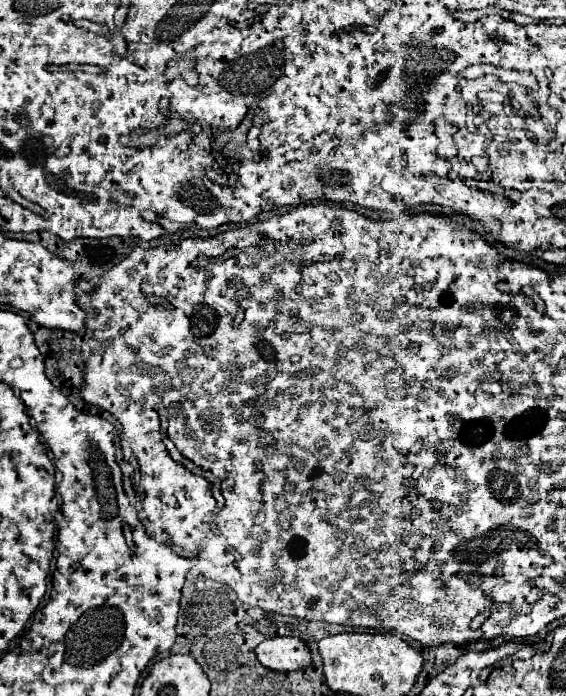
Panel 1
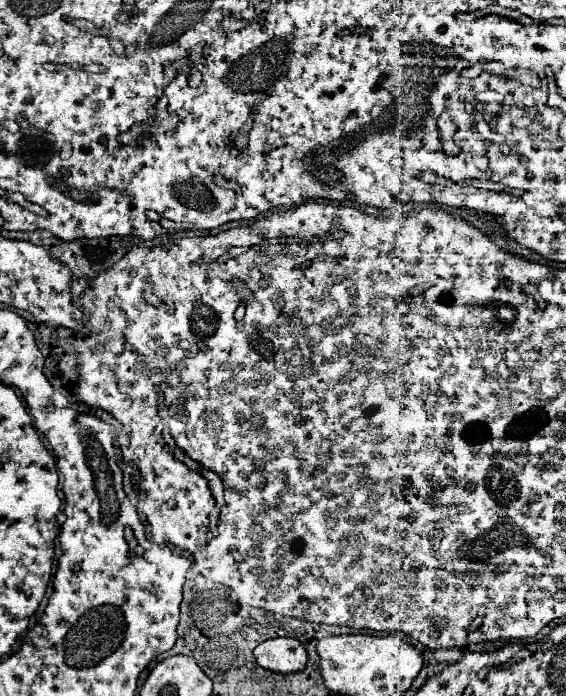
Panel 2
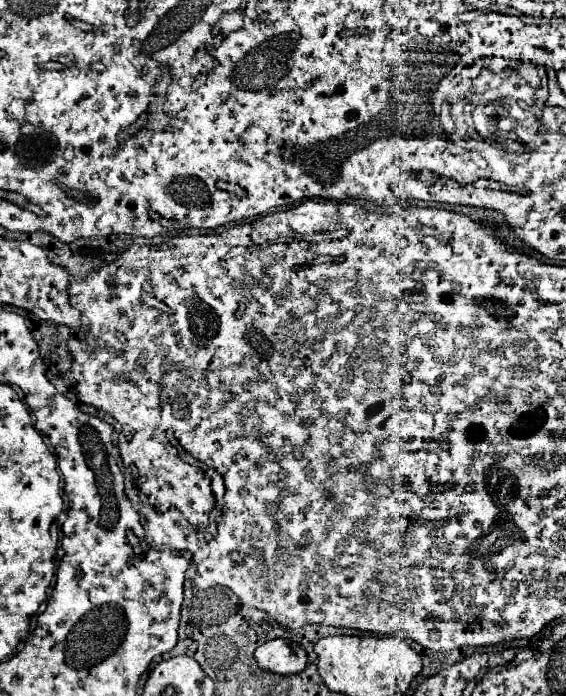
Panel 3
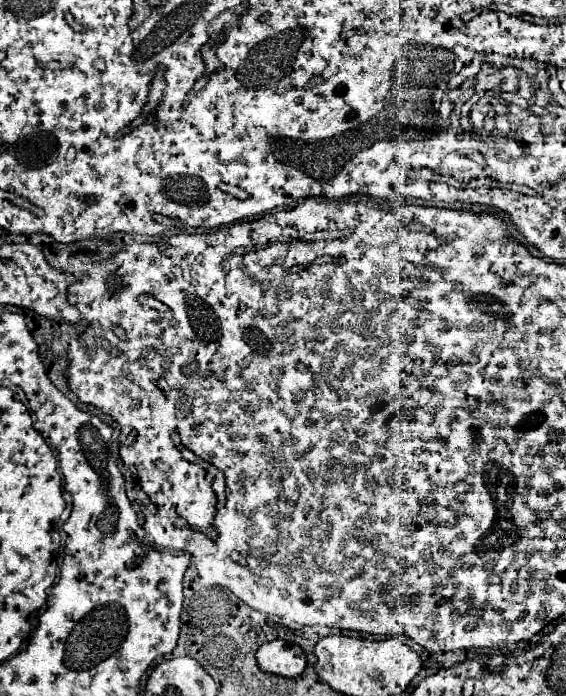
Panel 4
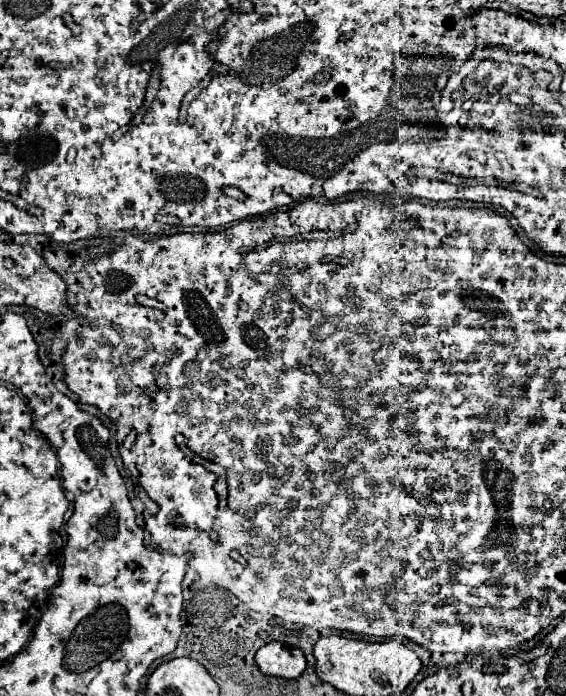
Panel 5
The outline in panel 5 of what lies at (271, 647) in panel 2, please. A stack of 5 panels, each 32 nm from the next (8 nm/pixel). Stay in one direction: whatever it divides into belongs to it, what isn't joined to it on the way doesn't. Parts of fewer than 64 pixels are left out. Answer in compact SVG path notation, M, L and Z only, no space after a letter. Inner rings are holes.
M270 642L256 652L256 664L264 674L292 680L304 672L306 658L300 648L282 642Z

